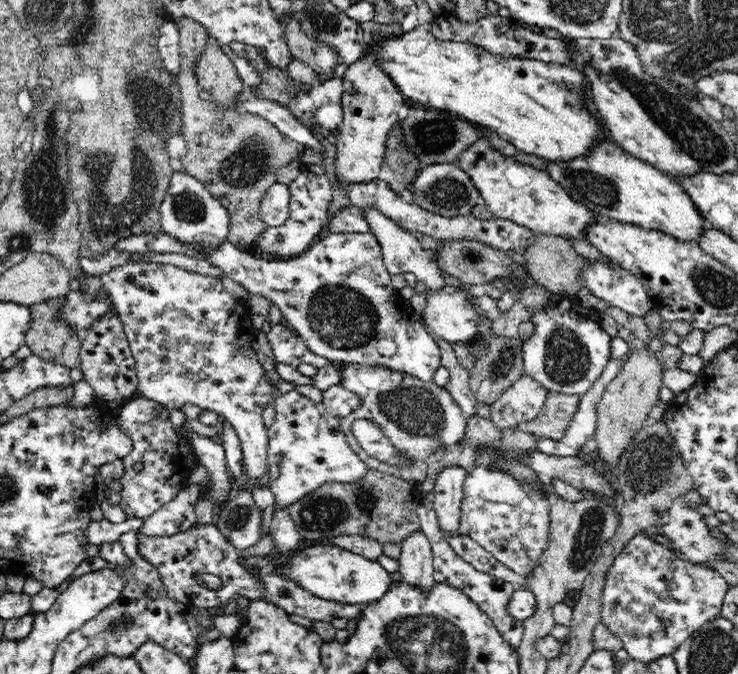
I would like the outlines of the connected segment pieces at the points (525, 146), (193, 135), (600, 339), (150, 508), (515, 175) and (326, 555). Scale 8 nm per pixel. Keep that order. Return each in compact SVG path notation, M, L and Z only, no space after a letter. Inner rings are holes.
M422 26L415 27L413 30L410 30L408 32L405 32L399 36L392 37L390 36L373 36L370 42L368 42L365 46L366 49L369 48L369 52L373 53L373 56L377 57L377 60L381 61L381 67L384 68L384 71L388 73L389 77L393 80L393 83L397 85L399 88L399 91L405 96L406 100L409 101L410 104L419 105L423 108L431 108L431 109L442 109L445 111L454 112L456 114L459 114L462 119L465 119L469 122L478 122L478 124L488 127L493 132L496 132L500 138L503 140L506 140L506 143L512 144L513 146L516 146L517 150L522 150L523 153L528 152L528 154L536 154L536 157L539 157L540 159L546 158L546 160L554 160L554 164L556 163L569 163L570 160L576 160L576 159L585 159L586 156L590 156L590 151L588 148L592 148L594 146L594 140L598 138L598 136L604 136L604 132L602 132L602 128L600 126L596 126L598 124L598 120L592 116L592 114L588 114L588 110L584 110L586 108L586 98L584 98L584 92L586 92L586 82L584 82L584 76L582 76L582 72L578 72L578 70L574 70L574 68L570 68L570 66L562 66L562 64L558 64L555 62L546 62L542 60L534 60L533 57L522 57L522 56L504 56L503 54L498 53L491 53L487 50L482 49L481 47L478 47L474 44L468 44L468 43L459 43L454 42L451 40L438 40L430 31L425 31Z
M180 18L175 20L180 33L180 74L177 83L181 92L181 113L182 113L182 136L187 143L187 154L181 159L184 165L184 172L198 179L216 198L220 205L228 211L230 224L228 240L232 245L242 250L251 249L256 238L269 226L266 222L260 221L262 200L266 197L268 190L276 182L278 169L287 166L292 161L299 159L302 146L281 134L268 120L258 115L244 113L242 111L218 111L218 107L212 100L200 98L200 86L195 75L195 62L201 56L206 43L210 38L206 27L194 22L194 19Z
M554 296L553 300L532 312L534 334L523 341L523 367L530 378L549 392L583 395L605 370L611 358L611 337L588 317L575 296Z
M138 396L125 402L120 410L120 425L133 440L132 450L123 458L124 472L121 476L122 490L119 492L119 505L127 518L148 518L164 504L178 496L177 491L188 486L190 477L186 477L196 468L196 454L185 437L177 433L169 417L172 411L163 404L146 397ZM136 462L143 464L143 470L136 473L132 466Z
M480 139L474 146L464 150L456 164L470 174L474 186L485 201L488 211L495 217L511 220L535 233L554 234L567 240L588 240L588 227L599 216L574 201L558 181L552 180L546 171L536 170L530 164L521 164L510 156L494 149L490 142Z
M330 544L313 545L298 551L293 559L289 560L288 566L281 568L281 576L318 598L362 606L381 599L393 583L390 572L382 568L377 560L368 560L356 552Z

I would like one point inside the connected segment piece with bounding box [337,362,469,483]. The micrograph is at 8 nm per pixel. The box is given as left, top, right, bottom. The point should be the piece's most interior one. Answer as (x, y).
(420, 418)

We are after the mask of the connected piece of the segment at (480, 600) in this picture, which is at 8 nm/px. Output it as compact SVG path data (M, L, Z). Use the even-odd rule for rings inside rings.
M422 497L421 503L416 509L422 533L428 537L432 547L433 577L436 579L436 583L441 582L462 589L462 592L470 597L470 600L494 622L502 637L517 650L523 638L524 626L522 621L516 621L508 615L508 601L511 594L515 591L512 583L504 582L504 580L500 580L496 576L476 570L469 562L462 560L462 557L453 551L453 548L447 541L448 536L445 536L440 530L433 502L429 502L428 499Z

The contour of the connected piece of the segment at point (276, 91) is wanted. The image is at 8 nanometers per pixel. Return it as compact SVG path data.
M275 66L257 73L260 76L260 86L256 88L256 93L262 94L264 99L274 100L287 107L291 99L297 95L298 88L285 70Z

